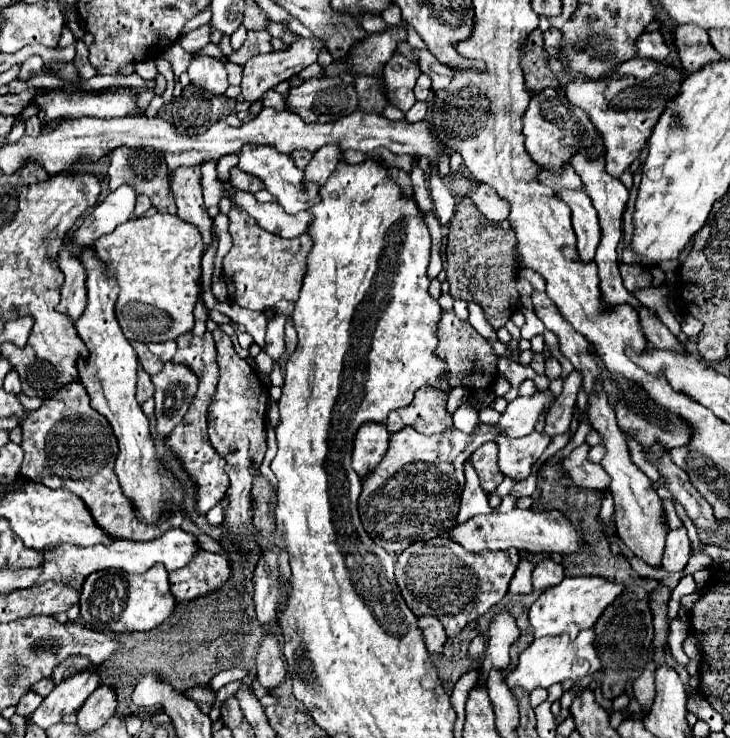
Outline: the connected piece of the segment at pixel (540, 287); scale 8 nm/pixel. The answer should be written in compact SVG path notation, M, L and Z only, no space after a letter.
M523 269L523 271L521 271L521 277L525 277L525 279L533 285L535 291L545 291L545 279L543 279L539 273L535 273L535 271L531 271L531 269Z

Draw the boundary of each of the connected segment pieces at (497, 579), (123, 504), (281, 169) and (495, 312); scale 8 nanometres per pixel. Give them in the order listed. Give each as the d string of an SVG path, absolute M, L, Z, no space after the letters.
M435 537L411 543L395 563L395 579L407 607L417 615L437 617L447 635L455 637L471 621L497 605L509 587L519 565L517 549L469 553L451 537Z
M69 383L59 395L55 395L55 399L47 399L37 411L29 411L27 423L21 423L21 429L21 449L25 451L25 459L19 475L51 489L65 489L79 495L87 503L93 519L97 519L109 535L115 535L115 539L147 541L157 539L171 527L181 527L185 519L181 511L175 511L171 523L163 523L163 527L151 527L135 519L135 511L131 511L131 503L127 503L113 473L117 439L107 419L89 405L87 391L83 391L81 383Z
M247 143L241 153L239 153L239 165L241 171L259 177L265 183L265 189L275 195L279 199L279 203L283 205L283 209L291 215L309 209L311 205L315 205L319 201L319 187L315 187L313 183L309 187L303 187L303 171L299 171L293 163L293 159L289 155L283 155L281 151L277 151L275 147L263 147L263 145L251 145Z
M469 197L459 199L455 215L449 225L447 241L447 281L451 285L449 293L453 299L475 299L487 311L487 319L495 329L503 327L507 319L519 311L519 291L517 291L517 271L515 271L515 233L503 229L499 223L489 221L483 213L475 209Z

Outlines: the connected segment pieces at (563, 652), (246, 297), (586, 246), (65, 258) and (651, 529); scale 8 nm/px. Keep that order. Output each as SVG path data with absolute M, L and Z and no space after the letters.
M593 629L581 631L577 639L567 639L567 635L559 635L559 639L535 639L521 655L513 669L505 671L505 683L509 689L523 687L527 691L533 691L537 687L551 687L553 683L561 683L565 679L583 679L587 673L595 673L599 669L599 657L593 647Z
M233 207L229 211L229 219L229 233L233 245L223 257L223 279L227 283L229 299L239 307L253 311L265 311L281 299L295 301L299 297L301 281L305 275L305 261L307 251L311 249L311 237L299 235L293 239L285 239L275 233L269 233L263 227L259 227L255 219L247 215L247 211L239 207Z
M561 189L555 191L557 199L567 203L573 211L573 229L577 235L577 251L583 261L591 261L595 255L595 249L601 239L601 227L599 227L599 217L597 211L587 197L583 189Z
M65 241L57 253L59 269L65 273L65 283L61 287L61 303L59 311L67 313L73 321L79 319L87 305L87 289L85 289L85 269L77 255L73 253L75 245L71 241Z
M597 391L597 395L589 397L589 409L587 413L591 415L591 425L593 429L597 429L603 435L603 443L607 447L607 455L601 461L605 471L611 475L611 493L615 497L615 519L617 519L617 533L621 537L621 541L637 555L641 557L647 565L661 569L661 553L665 547L665 535L667 535L667 521L665 521L665 513L661 507L661 499L659 495L651 489L651 481L647 479L647 475L633 465L631 457L629 457L629 449L627 443L623 439L623 433L617 425L615 419L615 411L611 409L611 405L607 403L607 397L603 395L603 391Z

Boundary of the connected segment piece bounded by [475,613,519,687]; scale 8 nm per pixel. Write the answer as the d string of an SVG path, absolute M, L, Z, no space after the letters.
M499 613L491 621L489 635L487 635L487 649L481 659L481 673L479 673L475 687L485 685L485 679L491 669L505 671L509 667L509 663L511 663L509 647L513 641L517 641L517 637L519 637L519 629L517 629L511 613Z

